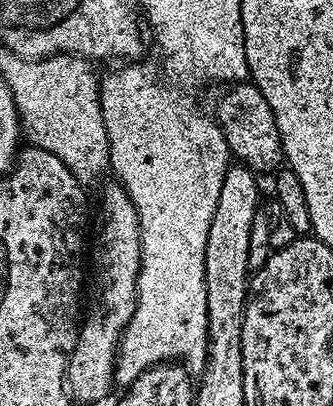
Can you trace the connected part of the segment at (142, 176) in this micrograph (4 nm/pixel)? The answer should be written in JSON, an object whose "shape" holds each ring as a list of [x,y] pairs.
{"shape":[[[120,65],[117,71],[100,79],[100,104],[102,105],[102,121],[106,121],[106,137],[108,138],[108,162],[111,174],[120,186],[126,189],[130,201],[134,201],[134,209],[140,222],[140,272],[138,273],[138,297],[134,317],[126,325],[120,335],[120,345],[116,348],[116,374],[114,376],[121,388],[127,389],[146,369],[157,367],[160,363],[179,361],[189,372],[199,373],[208,360],[208,314],[206,313],[206,237],[210,237],[210,221],[214,221],[214,209],[218,209],[218,193],[222,193],[222,181],[230,166],[230,152],[226,145],[226,137],[219,123],[211,114],[208,115],[196,104],[192,95],[187,95],[176,83],[168,79],[156,79],[156,75],[148,67],[140,65]]]}

